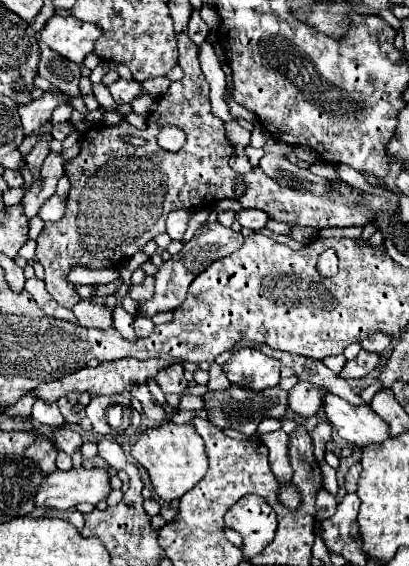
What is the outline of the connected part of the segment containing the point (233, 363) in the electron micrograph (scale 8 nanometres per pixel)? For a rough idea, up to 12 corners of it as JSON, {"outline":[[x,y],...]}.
{"outline":[[238,349],[224,365],[230,383],[266,389],[280,383],[280,361]]}

